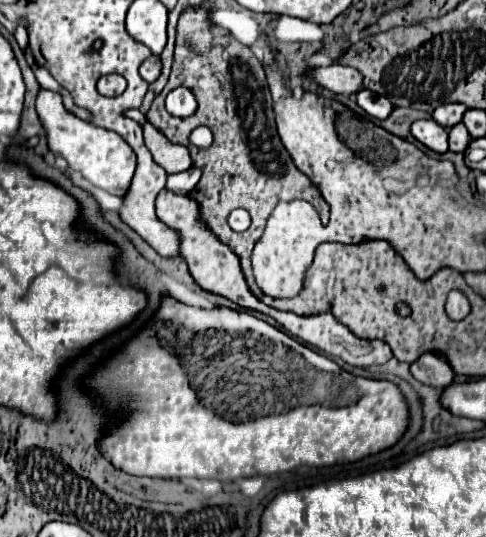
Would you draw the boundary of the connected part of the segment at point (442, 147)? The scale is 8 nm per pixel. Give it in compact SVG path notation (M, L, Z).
M416 120L412 124L412 136L438 154L448 150L448 134L434 120Z

